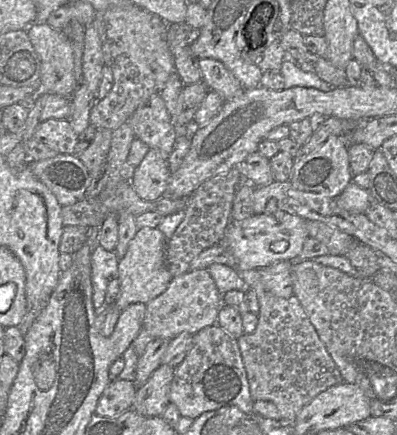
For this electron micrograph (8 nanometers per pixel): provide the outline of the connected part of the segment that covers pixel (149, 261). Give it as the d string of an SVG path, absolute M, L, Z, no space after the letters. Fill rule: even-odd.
M157 227L139 228L130 241L126 254L118 264L120 294L115 303L120 311L133 303L146 305L166 290L173 278L165 263L166 244L167 239Z

